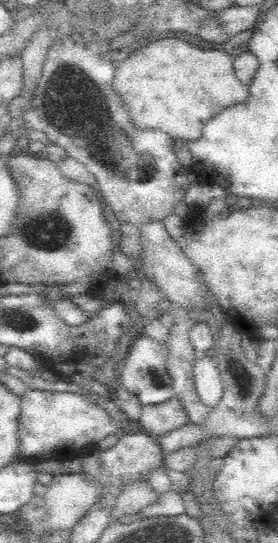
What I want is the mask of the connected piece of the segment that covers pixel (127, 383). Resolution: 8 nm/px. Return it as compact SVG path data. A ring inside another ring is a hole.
M145 336L135 338L129 356L121 362L119 376L115 378L119 388L137 394L139 402L145 404L145 406L163 404L167 400L173 400L175 398L175 394L173 394L173 380L171 380L171 376L167 372L167 356L165 354L167 354L165 346L157 346L155 342L151 342Z

